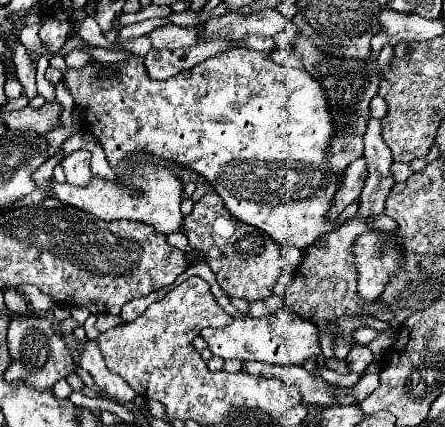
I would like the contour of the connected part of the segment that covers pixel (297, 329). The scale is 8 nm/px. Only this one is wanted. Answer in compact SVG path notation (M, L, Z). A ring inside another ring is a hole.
M203 262L199 264L191 264L185 272L179 275L170 286L159 288L157 292L151 292L147 296L141 296L137 300L131 300L129 304L125 304L121 308L121 320L123 322L131 322L137 316L141 316L149 304L161 300L161 296L165 296L165 292L169 292L175 286L178 286L189 276L201 276L205 280L209 280L211 292L213 296L217 296L217 302L223 306L225 312L229 312L235 320L229 326L223 328L203 328L201 336L205 338L209 350L213 352L213 356L219 356L223 360L259 360L259 362L267 362L267 364L295 364L295 366L303 366L307 360L315 360L321 354L321 340L319 340L319 330L315 324L311 324L309 320L301 320L297 314L289 312L287 306L283 306L281 312L273 314L273 316L265 316L265 318L253 318L253 316L245 316L241 312L237 312L231 304L231 296L217 284L215 274L211 272L211 268Z

